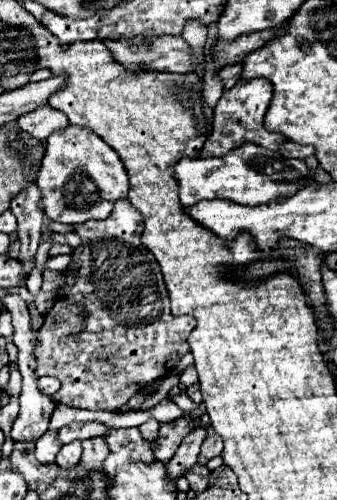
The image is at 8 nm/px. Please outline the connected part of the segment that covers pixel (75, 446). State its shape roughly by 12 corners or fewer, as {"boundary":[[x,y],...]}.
{"boundary":[[80,441],[64,445],[56,463],[70,469],[80,461]]}

